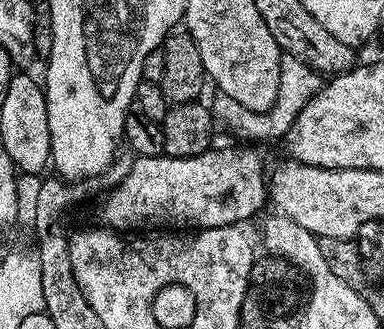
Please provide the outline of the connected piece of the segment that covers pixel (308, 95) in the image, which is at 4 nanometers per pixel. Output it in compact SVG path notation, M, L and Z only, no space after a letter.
M284 54L281 61L281 85L277 89L277 101L267 111L250 111L228 95L216 94L213 102L213 115L220 124L224 123L231 131L244 131L251 139L279 139L286 136L288 129L293 125L297 113L305 109L305 105L318 93L325 84L325 79L320 72L305 65L297 57Z

